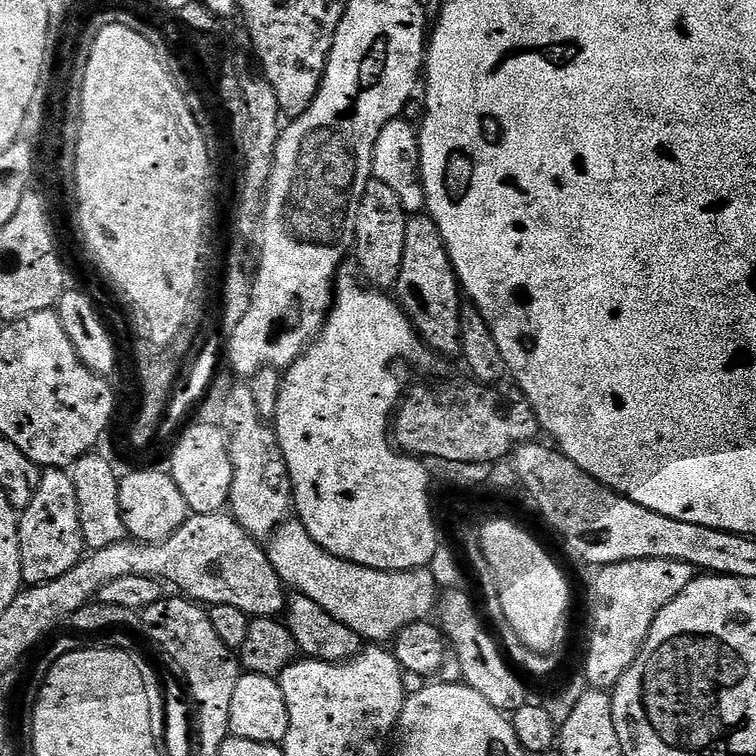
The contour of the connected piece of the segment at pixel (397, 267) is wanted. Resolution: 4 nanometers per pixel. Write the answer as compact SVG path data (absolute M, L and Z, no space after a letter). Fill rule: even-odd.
M372 178L365 186L360 198L360 217L358 218L358 238L355 241L354 257L360 263L369 285L377 290L392 290L402 270L402 254L406 246L406 228L410 216L404 211L402 202L390 186Z

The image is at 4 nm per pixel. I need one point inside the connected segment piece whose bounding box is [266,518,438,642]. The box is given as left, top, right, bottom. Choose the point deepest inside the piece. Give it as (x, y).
(377, 605)

